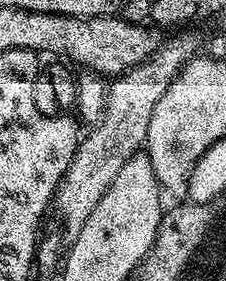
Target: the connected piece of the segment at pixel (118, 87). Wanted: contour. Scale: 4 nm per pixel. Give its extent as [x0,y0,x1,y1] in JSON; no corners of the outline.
[55,31,202,238]

